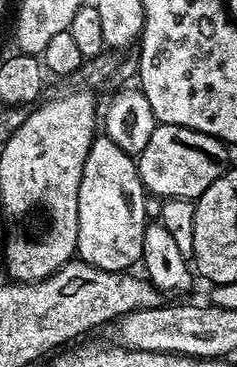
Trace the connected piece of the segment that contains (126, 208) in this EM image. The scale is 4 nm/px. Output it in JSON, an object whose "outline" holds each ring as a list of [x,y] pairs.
{"outline":[[[95,137],[88,149],[88,161],[84,161],[84,173],[80,177],[78,194],[78,250],[81,262],[105,271],[129,272],[130,267],[139,262],[144,249],[144,229],[148,222],[146,216],[148,192],[138,176],[135,156],[120,149],[120,146],[107,137]]]}

